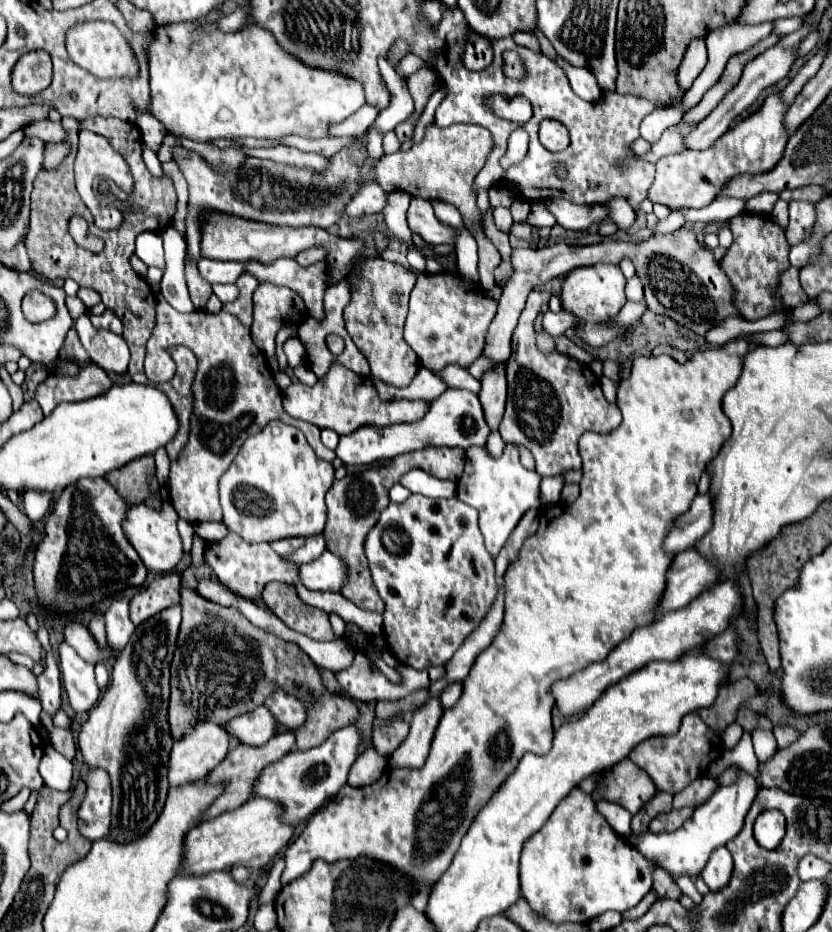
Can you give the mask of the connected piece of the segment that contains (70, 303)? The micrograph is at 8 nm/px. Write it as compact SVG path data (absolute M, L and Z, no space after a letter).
M67 296L66 305L74 321L76 321L78 317L80 317L80 315L85 313L86 307L77 296L76 297Z

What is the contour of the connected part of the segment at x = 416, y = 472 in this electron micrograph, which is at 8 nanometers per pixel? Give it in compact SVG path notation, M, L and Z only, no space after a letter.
M410 469L406 475L402 475L400 483L408 487L412 493L422 493L426 497L454 497L456 495L454 481L438 479L422 469Z

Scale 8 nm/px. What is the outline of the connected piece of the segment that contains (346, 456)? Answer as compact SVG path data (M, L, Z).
M446 389L432 401L428 413L412 423L396 423L388 427L362 427L350 435L342 435L336 447L336 455L346 465L370 465L376 461L390 461L400 453L420 451L428 445L446 445L468 449L472 445L484 445L490 429L486 427L484 413L478 397L466 389Z

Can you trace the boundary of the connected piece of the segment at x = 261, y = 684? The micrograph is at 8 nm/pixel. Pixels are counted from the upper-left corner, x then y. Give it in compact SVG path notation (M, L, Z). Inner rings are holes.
M181 587L180 591L180 651L174 653L170 665L172 691L168 707L170 735L174 741L198 723L212 721L224 725L232 717L256 709L276 687L286 687L292 691L298 687L298 695L304 699L308 699L308 691L314 693L312 703L308 703L308 741L296 741L296 749L312 749L318 743L326 741L334 731L354 723L358 717L356 705L344 693L330 693L322 685L316 665L296 643L288 643L274 633L252 625L238 609L210 603L190 589ZM199 626L198 633L191 633Z

